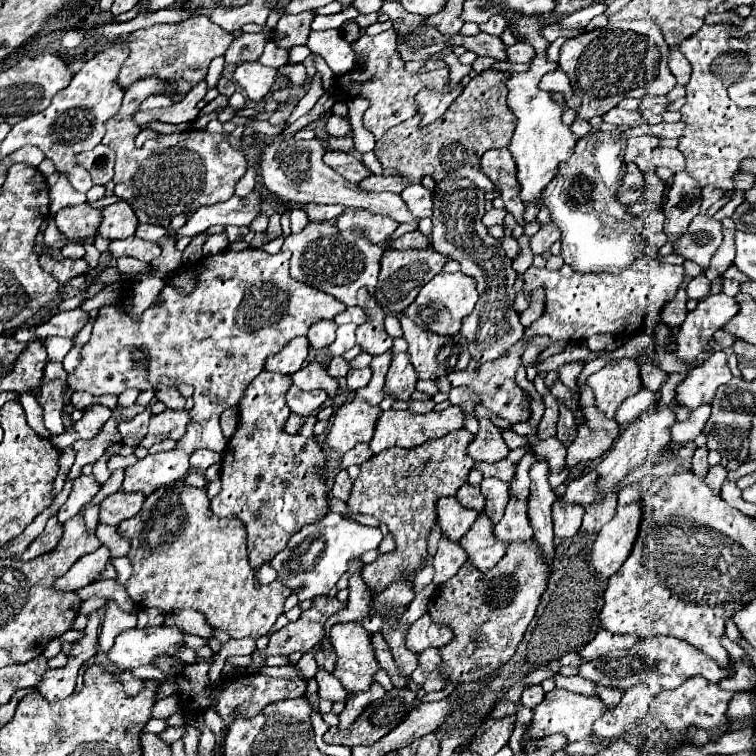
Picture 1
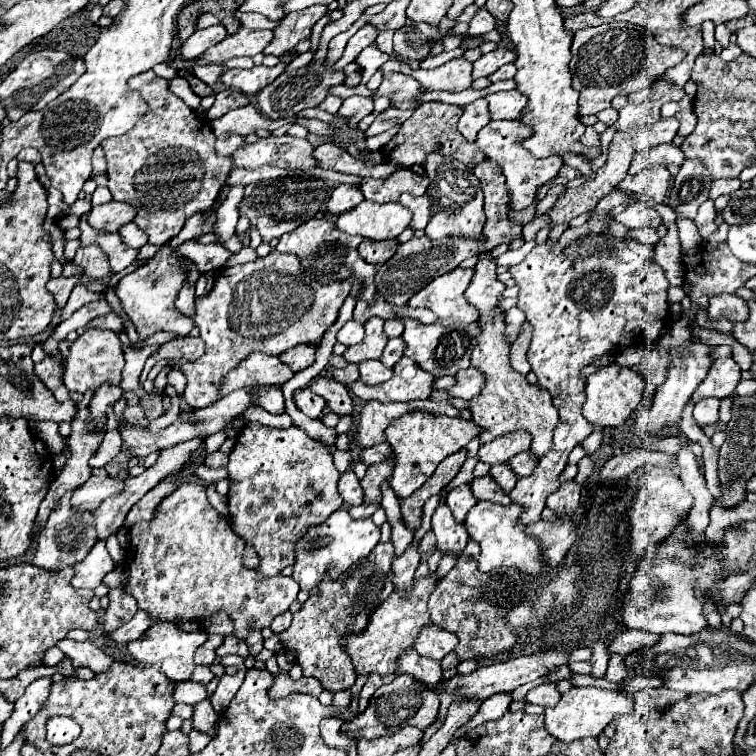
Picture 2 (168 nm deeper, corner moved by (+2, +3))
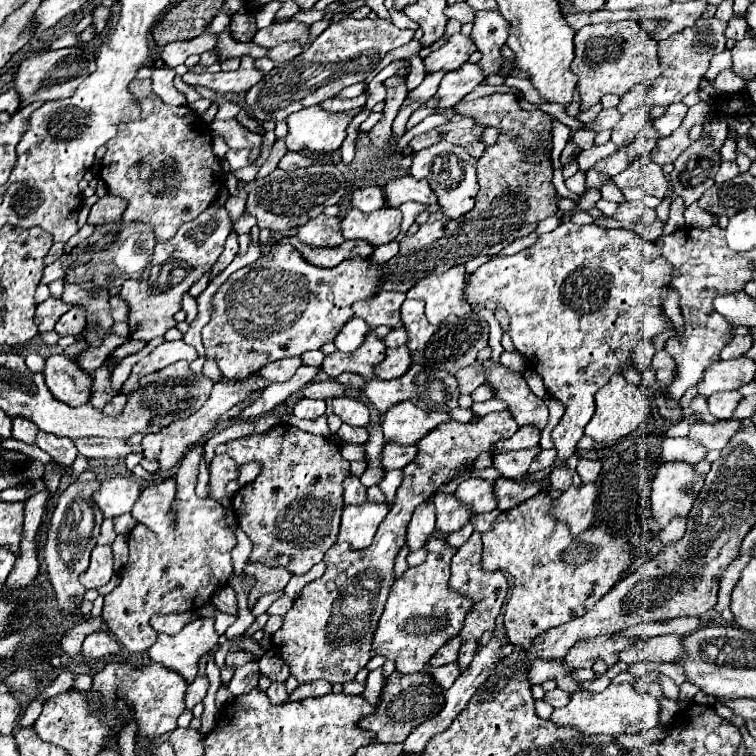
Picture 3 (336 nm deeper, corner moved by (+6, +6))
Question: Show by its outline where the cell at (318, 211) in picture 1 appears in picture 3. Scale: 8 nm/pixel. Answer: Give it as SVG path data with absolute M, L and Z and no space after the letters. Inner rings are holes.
M365 186L365 188L355 188L351 192L351 206L359 208L363 212L373 212L385 206L383 190L379 186Z

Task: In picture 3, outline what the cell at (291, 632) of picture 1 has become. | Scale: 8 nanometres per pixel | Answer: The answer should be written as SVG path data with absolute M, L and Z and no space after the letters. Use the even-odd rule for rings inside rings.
M497 412L497 414L483 416L477 424L473 424L473 422L463 424L463 422L449 420L445 424L439 424L439 428L433 428L427 436L423 436L423 440L419 440L419 444L415 444L419 448L419 454L415 456L415 460L411 460L411 464L407 464L407 468L403 468L403 482L397 488L395 504L389 510L389 514L385 516L385 520L379 524L373 544L365 550L351 550L347 544L335 544L323 558L323 562L327 564L325 574L321 578L309 582L303 588L301 596L293 602L293 608L283 616L283 626L273 634L273 644L279 648L279 654L287 662L291 674L301 684L313 682L313 680L345 684L345 682L351 682L361 668L365 668L365 664L375 656L375 652L371 648L371 638L373 638L377 622L383 614L383 606L385 606L389 588L395 582L393 564L395 564L397 552L405 544L405 530L407 530L411 512L419 504L423 504L427 498L431 498L431 494L441 484L455 478L461 472L461 466L465 460L475 460L479 452L487 452L493 442L513 436L517 428L519 426L515 424L515 420L511 420L509 412Z

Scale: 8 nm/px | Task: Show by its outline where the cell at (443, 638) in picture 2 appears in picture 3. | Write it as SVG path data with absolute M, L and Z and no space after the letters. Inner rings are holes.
M459 636L451 638L447 644L443 644L443 648L439 648L439 652L435 652L435 656L431 656L429 664L431 666L443 666L443 664L449 664L449 662L455 662L459 646L461 646L461 638Z

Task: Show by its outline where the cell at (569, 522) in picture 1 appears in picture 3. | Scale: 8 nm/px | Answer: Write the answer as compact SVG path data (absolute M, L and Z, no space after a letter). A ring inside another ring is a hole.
M561 466L561 468L555 468L551 474L549 474L549 482L551 482L551 488L555 490L567 490L571 486L579 486L581 484L581 478L575 470L569 470L567 466Z

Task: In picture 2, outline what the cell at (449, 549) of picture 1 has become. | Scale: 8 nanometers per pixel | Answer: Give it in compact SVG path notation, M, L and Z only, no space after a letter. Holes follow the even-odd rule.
M441 503L431 517L433 533L437 535L437 549L461 553L469 541L469 533L463 523L457 523L451 509Z

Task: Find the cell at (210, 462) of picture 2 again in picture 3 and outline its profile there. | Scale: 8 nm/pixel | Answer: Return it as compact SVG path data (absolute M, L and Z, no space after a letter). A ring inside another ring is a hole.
M227 454L215 456L209 464L209 496L213 496L223 506L229 504L225 484L237 478L237 464Z

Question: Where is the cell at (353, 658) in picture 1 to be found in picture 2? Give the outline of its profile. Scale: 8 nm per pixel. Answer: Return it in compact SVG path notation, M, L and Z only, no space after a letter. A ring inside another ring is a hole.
M429 573L427 577L419 577L413 581L411 593L393 591L391 597L371 615L369 625L363 633L345 637L345 649L347 649L349 657L353 659L357 675L397 673L397 669L399 669L397 659L403 655L403 651L413 649L413 643L415 643L419 631L423 627L431 625L427 601L429 601L429 595L435 591L435 585L437 585L437 575Z

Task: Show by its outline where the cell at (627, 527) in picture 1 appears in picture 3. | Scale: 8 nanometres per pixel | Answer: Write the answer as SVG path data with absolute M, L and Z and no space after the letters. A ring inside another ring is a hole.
M665 462L657 468L651 480L651 510L659 528L665 528L673 518L687 520L695 496L703 488L703 476L699 476L691 464Z

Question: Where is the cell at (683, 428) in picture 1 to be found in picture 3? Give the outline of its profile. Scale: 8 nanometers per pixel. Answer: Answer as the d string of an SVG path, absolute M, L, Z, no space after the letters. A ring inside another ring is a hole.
M717 392L707 398L707 406L717 420L729 420L741 398L743 396L739 392Z

